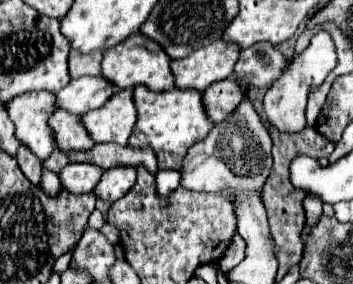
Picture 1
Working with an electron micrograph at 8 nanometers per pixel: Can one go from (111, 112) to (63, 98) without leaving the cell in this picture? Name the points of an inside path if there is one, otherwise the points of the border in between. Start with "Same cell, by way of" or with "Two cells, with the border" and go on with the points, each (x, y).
Two cells, with the border (80, 116), (105, 105), (106, 101), (115, 93), (115, 90)

